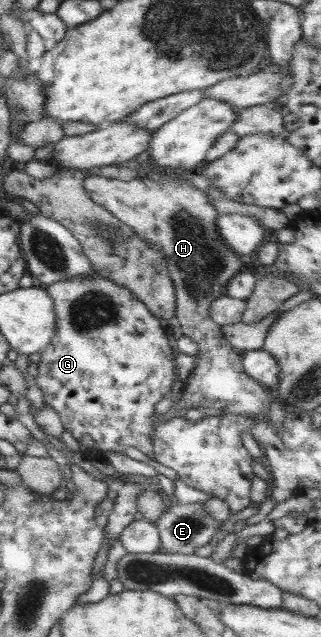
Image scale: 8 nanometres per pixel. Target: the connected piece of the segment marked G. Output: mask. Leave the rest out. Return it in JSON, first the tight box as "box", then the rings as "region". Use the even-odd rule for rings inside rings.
{"box":[35,274,178,459],"region":[[[97,274],[90,278],[61,280],[47,286],[46,290],[55,301],[57,323],[56,334],[39,352],[41,361],[37,364],[35,377],[45,403],[57,411],[64,430],[71,432],[79,442],[79,448],[87,459],[107,459],[105,452],[125,452],[128,446],[134,446],[152,458],[153,422],[157,420],[155,406],[171,393],[178,378],[173,348],[159,318],[127,288]]]}

